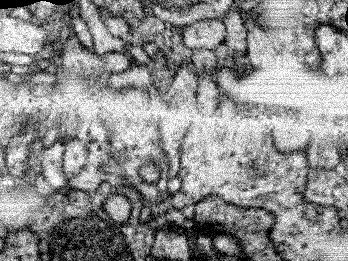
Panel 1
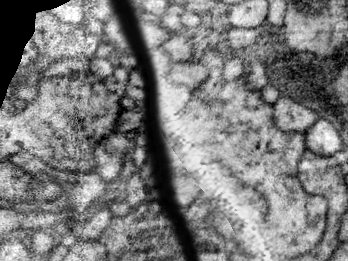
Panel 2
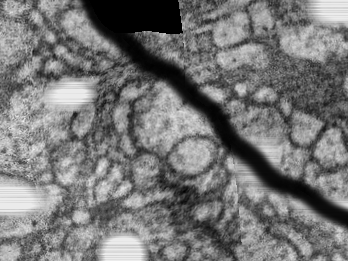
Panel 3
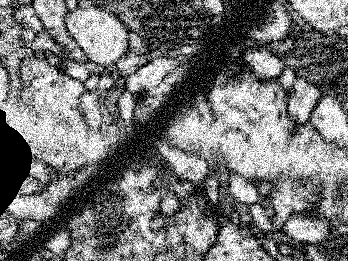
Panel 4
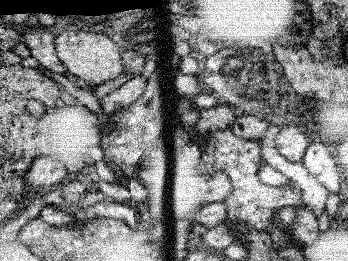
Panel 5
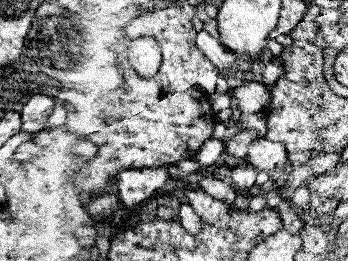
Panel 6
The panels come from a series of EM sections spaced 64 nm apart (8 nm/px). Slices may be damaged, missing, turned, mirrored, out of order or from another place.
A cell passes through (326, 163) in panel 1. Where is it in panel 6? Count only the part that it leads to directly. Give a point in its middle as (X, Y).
(6, 128)

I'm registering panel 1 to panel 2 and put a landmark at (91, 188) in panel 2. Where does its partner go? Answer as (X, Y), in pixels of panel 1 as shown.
(10, 187)

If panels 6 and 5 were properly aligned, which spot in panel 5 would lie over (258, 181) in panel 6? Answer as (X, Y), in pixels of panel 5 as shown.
(57, 197)

